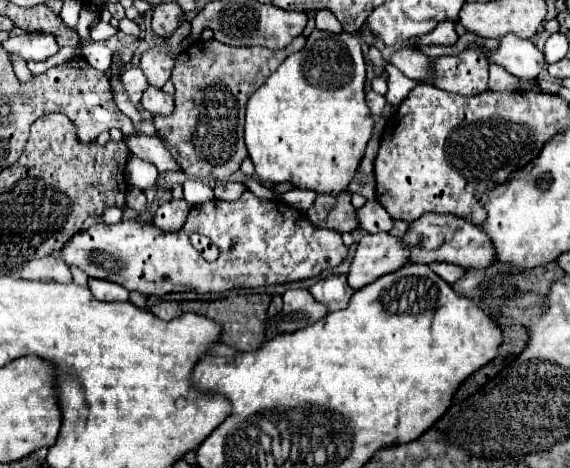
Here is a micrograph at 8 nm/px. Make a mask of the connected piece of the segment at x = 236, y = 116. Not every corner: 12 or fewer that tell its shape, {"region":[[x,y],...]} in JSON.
{"region":[[306,38],[192,42],[176,106],[154,116],[186,174],[226,180],[248,156],[244,108]]}

